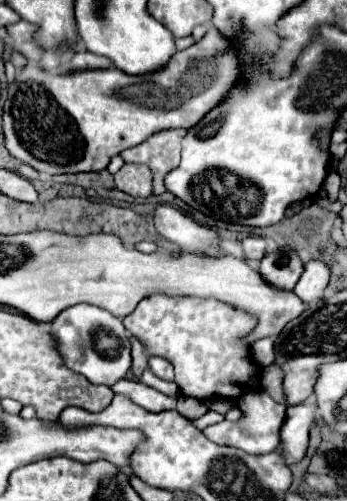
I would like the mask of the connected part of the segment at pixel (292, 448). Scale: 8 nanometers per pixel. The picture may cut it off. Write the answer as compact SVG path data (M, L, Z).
M300 403L288 407L280 431L280 447L278 447L288 463L298 463L304 457L308 447L308 431L314 415L316 415L316 405L312 403Z

